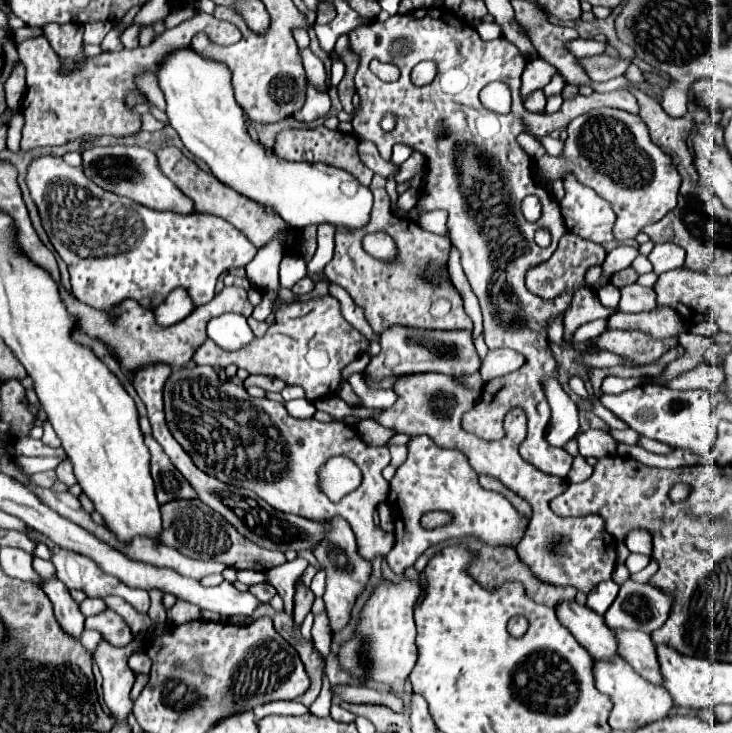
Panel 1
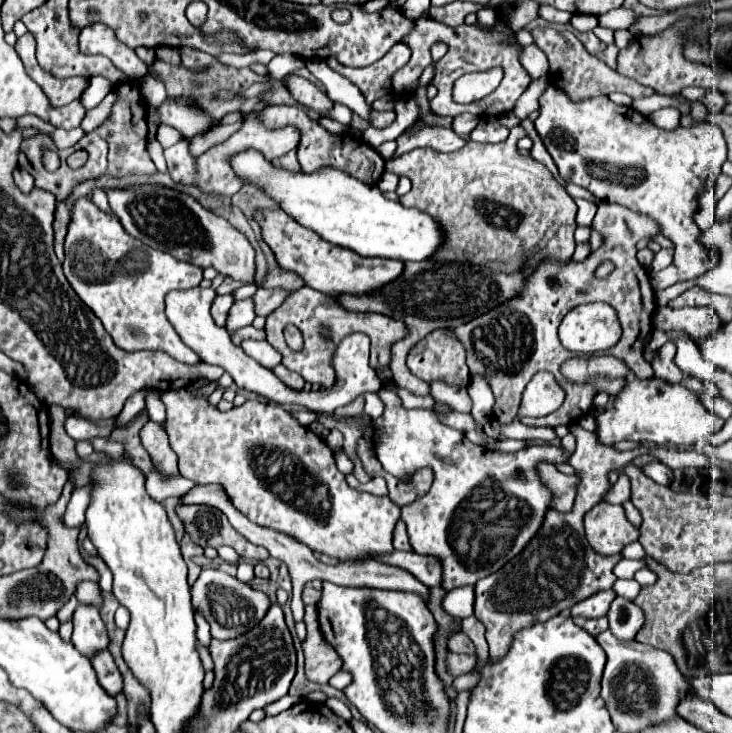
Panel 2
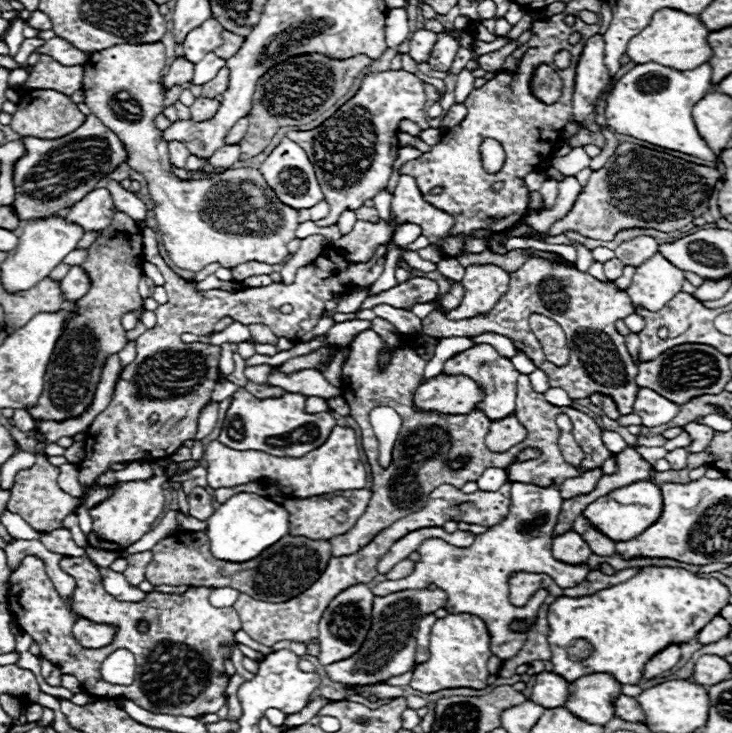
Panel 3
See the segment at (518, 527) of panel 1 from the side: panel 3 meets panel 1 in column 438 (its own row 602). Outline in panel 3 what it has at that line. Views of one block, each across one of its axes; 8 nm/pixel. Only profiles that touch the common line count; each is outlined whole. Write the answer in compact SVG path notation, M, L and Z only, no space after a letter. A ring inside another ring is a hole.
M512 482L512 506L508 510L508 518L504 522L488 528L484 534L474 538L474 544L468 548L452 546L440 538L426 540L416 552L420 554L420 562L416 562L414 572L402 580L384 580L372 588L374 596L394 594L410 588L426 588L428 584L436 584L448 594L446 610L448 614L474 614L484 620L490 632L490 652L500 660L508 660L524 646L526 636L520 632L510 632L508 624L512 620L524 618L532 622L536 618L538 608L546 598L546 590L538 590L526 606L512 606L508 600L508 580L514 572L536 572L548 574L560 588L572 588L580 584L590 568L586 562L582 566L568 566L556 560L550 552L552 548L552 532L560 514L562 496L556 486L538 488L534 484Z

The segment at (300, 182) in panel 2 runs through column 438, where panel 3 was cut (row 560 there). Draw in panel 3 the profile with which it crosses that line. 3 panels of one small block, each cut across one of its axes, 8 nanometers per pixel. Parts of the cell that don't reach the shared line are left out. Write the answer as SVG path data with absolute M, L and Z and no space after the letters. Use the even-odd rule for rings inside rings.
M240 492L220 504L220 508L206 520L206 532L210 538L210 551L214 558L226 562L246 562L256 558L262 550L276 544L282 536L288 534L290 514L284 506L276 504L270 498Z

